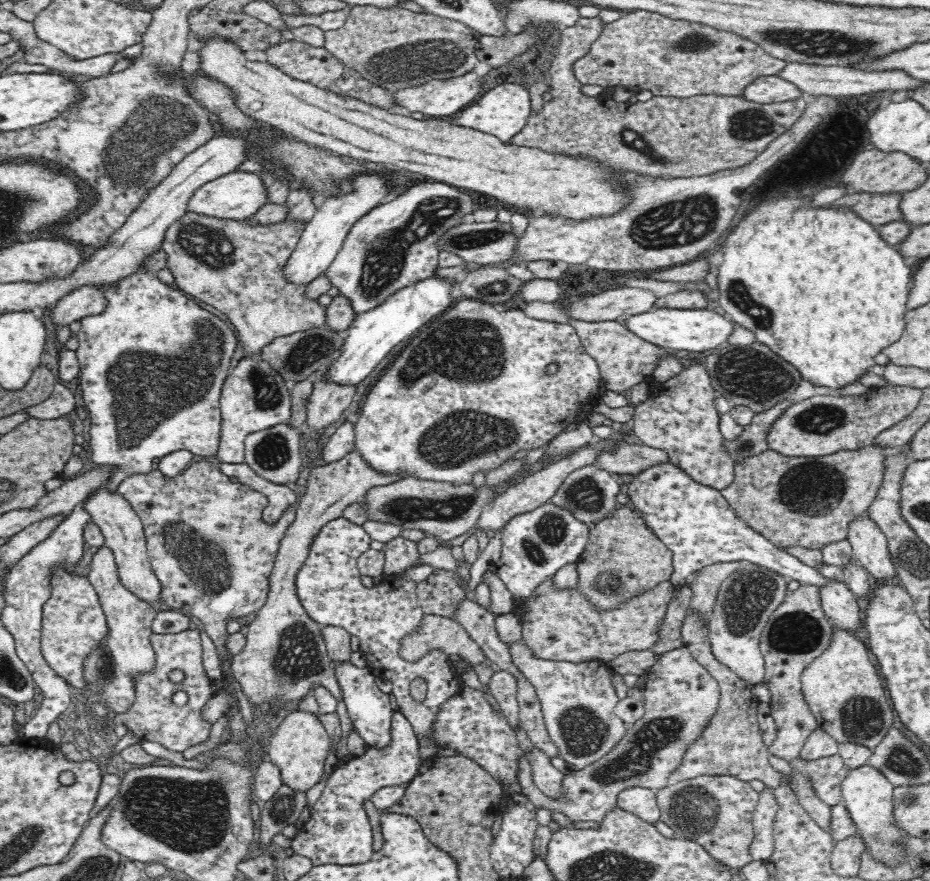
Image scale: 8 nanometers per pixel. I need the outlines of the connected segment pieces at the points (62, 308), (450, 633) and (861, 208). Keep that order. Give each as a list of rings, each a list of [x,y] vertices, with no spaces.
[[[82,284],[62,296],[55,305],[52,315],[54,326],[70,324],[92,314],[100,314],[106,309],[109,299],[107,288],[100,284]]]
[[[425,614],[420,622],[420,625],[402,641],[401,646],[398,647],[400,659],[405,662],[420,662],[422,658],[426,658],[430,651],[434,649],[442,651],[445,656],[460,657],[464,663],[468,663],[472,668],[476,666],[488,666],[489,660],[483,650],[478,647],[478,644],[466,633],[466,630],[453,618],[446,618],[444,616],[436,616],[432,614]]]
[[[855,193],[847,194],[832,202],[830,206],[847,206],[860,218],[875,226],[888,224],[890,221],[902,221],[900,206],[904,193]]]

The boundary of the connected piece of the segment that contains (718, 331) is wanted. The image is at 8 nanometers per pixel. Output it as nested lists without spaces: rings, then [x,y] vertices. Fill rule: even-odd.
[[[654,308],[642,314],[623,318],[625,325],[639,337],[646,339],[660,348],[678,351],[704,352],[713,348],[724,346],[734,332],[734,323],[727,320],[720,313],[709,309],[680,309],[680,308]]]

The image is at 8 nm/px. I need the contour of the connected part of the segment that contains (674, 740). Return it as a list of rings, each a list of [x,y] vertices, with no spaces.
[[[684,646],[674,650],[668,650],[659,656],[659,660],[644,673],[646,682],[639,693],[645,706],[644,716],[636,722],[629,724],[624,737],[608,750],[608,754],[598,758],[596,762],[580,768],[580,770],[569,771],[562,778],[562,794],[556,798],[546,796],[532,781],[529,774],[527,762],[524,757],[519,760],[519,773],[517,774],[519,783],[522,785],[522,793],[526,795],[536,810],[548,809],[552,814],[562,812],[571,822],[600,822],[606,812],[610,812],[617,804],[618,793],[627,788],[642,787],[657,791],[668,786],[668,777],[674,768],[682,762],[682,754],[686,748],[693,744],[705,730],[710,720],[710,716],[716,713],[720,700],[720,685],[707,671],[700,665],[691,652]]]

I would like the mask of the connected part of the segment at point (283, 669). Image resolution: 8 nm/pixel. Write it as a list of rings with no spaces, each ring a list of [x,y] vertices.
[[[356,448],[332,464],[318,462],[316,467],[306,470],[303,478],[305,489],[299,494],[295,520],[286,529],[270,574],[266,603],[248,625],[245,647],[232,660],[234,679],[252,712],[261,710],[263,706],[268,706],[267,714],[278,708],[286,710],[290,702],[302,700],[318,685],[328,689],[337,701],[343,698],[343,690],[327,653],[322,627],[312,620],[298,599],[296,574],[308,558],[314,536],[324,524],[342,517],[343,508],[364,498],[371,488],[396,482],[404,476],[409,474],[385,474],[372,468]]]

